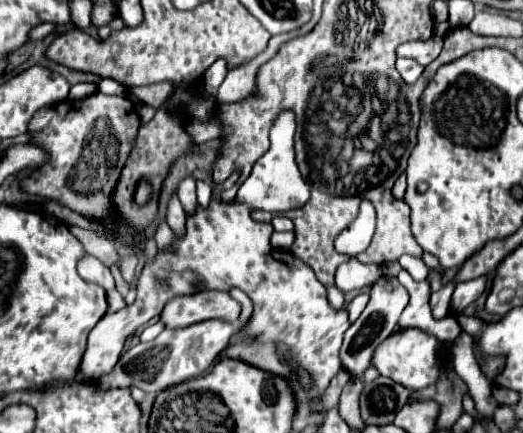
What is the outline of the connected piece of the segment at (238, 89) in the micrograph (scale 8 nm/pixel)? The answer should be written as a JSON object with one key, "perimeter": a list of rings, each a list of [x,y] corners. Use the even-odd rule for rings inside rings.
{"perimeter":[[[287,32],[287,34],[281,34],[281,36],[273,36],[269,40],[267,50],[261,56],[255,56],[251,62],[245,62],[237,70],[233,68],[227,74],[227,78],[223,80],[223,84],[221,84],[221,106],[235,104],[235,102],[241,102],[241,100],[253,96],[253,92],[257,88],[257,70],[259,70],[259,66],[269,62],[269,58],[275,56],[277,48],[281,48],[281,44],[285,44],[285,42],[293,40],[293,38],[297,38],[293,32]]]}

